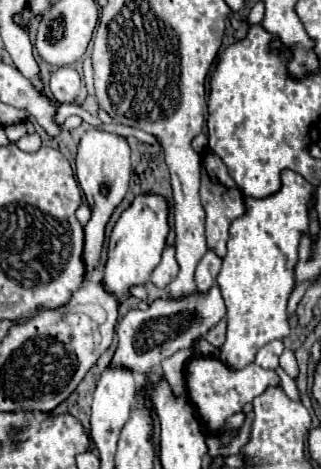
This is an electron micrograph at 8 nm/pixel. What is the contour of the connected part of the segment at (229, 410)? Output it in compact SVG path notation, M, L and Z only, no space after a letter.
M194 341L194 345L192 345L192 357L186 363L184 379L186 379L186 387L188 387L188 397L196 405L198 415L204 421L206 431L212 433L212 435L220 435L224 431L226 419L230 415L242 411L242 407L252 403L254 397L262 395L272 385L280 385L280 377L278 377L276 371L262 369L262 367L258 367L254 363L246 365L242 369L242 375L236 375L236 371L226 367L220 359L202 357L198 353L198 341Z

